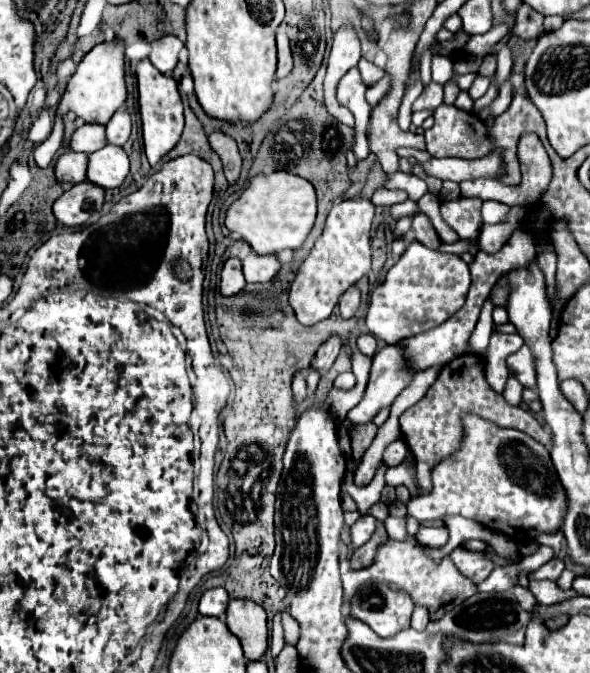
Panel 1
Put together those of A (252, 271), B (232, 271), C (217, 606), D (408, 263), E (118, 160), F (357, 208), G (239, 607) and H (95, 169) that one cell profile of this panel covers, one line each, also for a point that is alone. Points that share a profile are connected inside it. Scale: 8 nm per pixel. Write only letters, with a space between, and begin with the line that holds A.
A
B
C
D
E H
F
G

